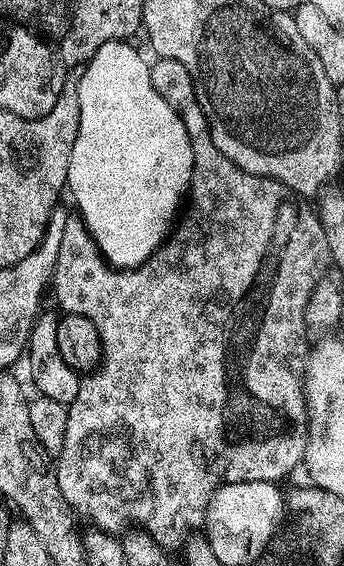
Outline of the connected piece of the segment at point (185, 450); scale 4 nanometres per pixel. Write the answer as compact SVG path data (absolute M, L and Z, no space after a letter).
M160 58L154 59L149 64L149 78L151 86L159 92L162 98L166 100L174 110L181 115L183 126L189 135L191 142L191 150L193 151L193 176L189 180L189 191L187 193L187 207L184 209L183 215L180 217L179 223L168 233L167 239L161 242L152 253L150 253L148 260L144 264L140 264L137 268L128 270L118 270L105 263L100 252L97 251L97 245L93 243L92 239L84 238L85 240L73 240L73 238L66 238L63 246L59 246L59 258L57 259L57 269L53 272L53 279L51 281L51 292L57 295L57 300L62 304L62 309L65 312L74 312L75 314L83 314L83 318L91 318L91 322L95 326L95 330L101 339L101 347L99 349L99 361L101 360L101 369L98 370L94 376L85 376L79 386L79 394L75 398L75 402L67 405L69 413L67 414L67 438L63 438L63 446L61 447L59 455L55 460L55 475L57 477L57 491L69 504L82 504L85 508L93 508L95 515L101 519L100 527L106 533L117 534L120 533L120 528L124 526L125 520L133 520L138 518L141 522L140 527L148 532L150 536L162 546L168 546L173 539L177 536L177 528L181 528L185 524L185 516L189 516L192 512L197 514L204 513L205 507L209 505L209 499L213 496L213 489L218 487L222 482L230 480L272 480L274 482L281 482L284 476L292 474L296 468L302 467L305 459L305 437L307 435L307 417L305 415L305 394L303 391L303 380L299 375L299 357L302 355L305 344L305 328L307 329L306 312L305 308L308 305L309 297L311 296L314 285L315 277L313 275L317 272L317 263L321 260L321 252L323 256L323 249L326 247L324 230L321 228L321 223L318 220L318 213L308 208L305 204L300 204L298 197L295 195L293 189L281 184L278 180L272 180L269 176L256 176L256 174L248 172L240 167L235 162L228 160L223 153L215 146L215 142L209 133L209 123L203 114L203 110L197 101L197 88L193 84L191 74L187 70L187 66L183 66L183 62L175 62L174 60L163 60Z

